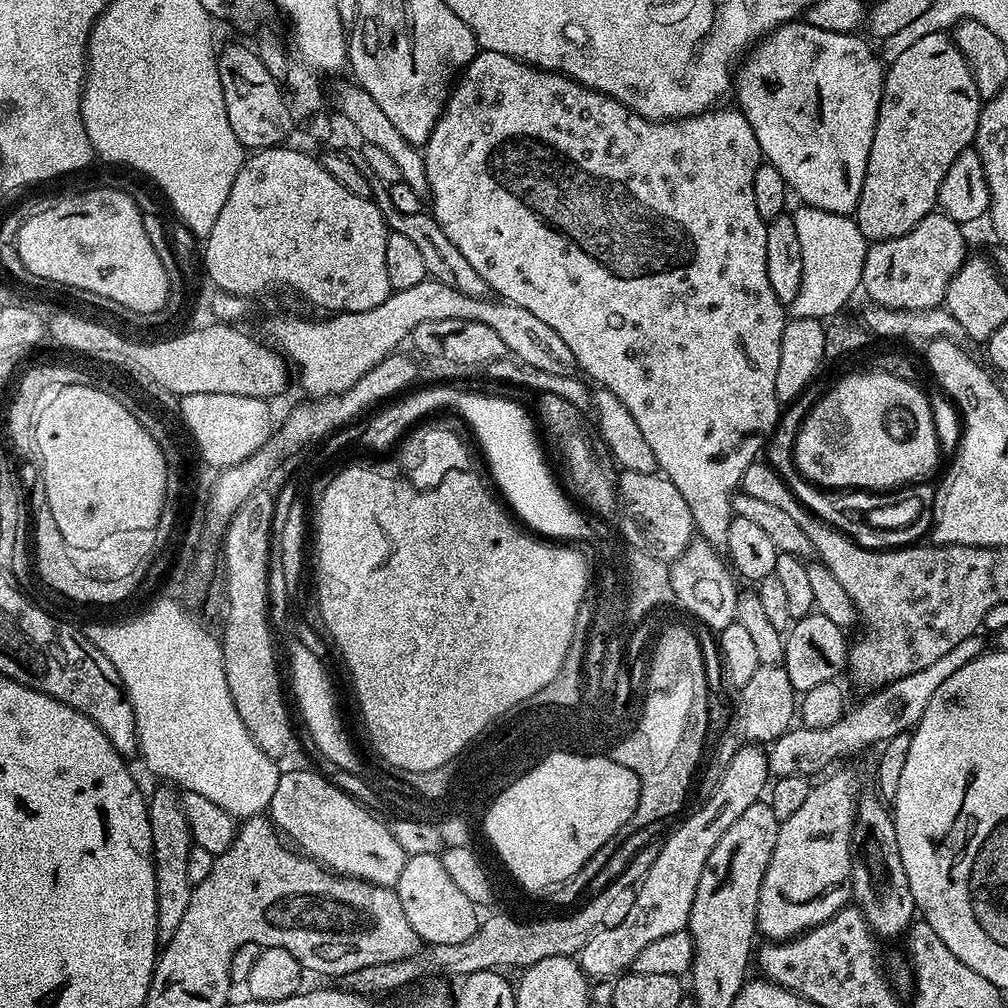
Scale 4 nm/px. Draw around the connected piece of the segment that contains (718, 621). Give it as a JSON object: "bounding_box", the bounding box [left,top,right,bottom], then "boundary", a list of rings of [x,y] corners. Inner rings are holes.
{"bounding_box":[668,538,738,630],"boundary":[[[702,538],[693,539],[688,549],[678,559],[671,561],[668,573],[675,603],[680,603],[690,615],[697,616],[706,627],[719,630],[737,623],[738,582],[725,557],[711,544]]]}

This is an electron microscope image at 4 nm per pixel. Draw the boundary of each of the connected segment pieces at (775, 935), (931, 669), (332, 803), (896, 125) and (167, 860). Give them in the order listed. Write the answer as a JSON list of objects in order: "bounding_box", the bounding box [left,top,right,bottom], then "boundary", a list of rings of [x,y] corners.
[{"bounding_box":[756,772,862,942],"boundary":[[[836,772],[833,776],[825,775],[821,784],[813,783],[806,794],[806,802],[802,802],[802,806],[798,806],[798,810],[794,810],[794,814],[790,814],[790,818],[780,821],[780,829],[778,830],[778,842],[774,842],[774,854],[770,858],[770,866],[766,870],[766,878],[762,878],[762,890],[758,894],[758,914],[756,915],[756,926],[761,937],[767,938],[772,942],[783,942],[791,940],[794,936],[800,936],[803,932],[808,932],[811,928],[817,928],[822,922],[826,922],[834,914],[838,914],[838,910],[849,907],[852,900],[852,861],[854,859],[854,845],[852,843],[852,826],[856,819],[857,797],[861,795],[862,789],[856,781],[856,776],[852,772]]]},{"bounding_box":[768,634,984,777],"boundary":[[[977,634],[958,642],[958,646],[952,647],[942,658],[937,658],[926,670],[914,670],[914,674],[906,674],[906,678],[898,678],[894,682],[884,685],[875,691],[869,700],[858,705],[857,708],[849,707],[843,718],[834,722],[834,726],[822,726],[821,728],[805,728],[803,726],[789,727],[777,740],[773,740],[768,752],[768,770],[773,777],[782,776],[806,776],[815,777],[815,772],[823,773],[831,769],[835,760],[843,756],[850,756],[870,744],[882,746],[890,738],[894,738],[903,732],[911,733],[916,723],[926,714],[926,706],[930,706],[930,698],[950,674],[962,670],[966,662],[974,662],[974,658],[984,655],[983,635]]]},{"bounding_box":[267,768,406,888],"boundary":[[[308,768],[281,771],[267,811],[272,823],[303,855],[328,871],[381,884],[384,888],[392,888],[398,882],[406,854],[394,842],[391,827],[383,824],[375,811],[332,784],[327,775],[319,776]]]},{"bounding_box":[854,31,982,242],"boundary":[[[947,31],[921,38],[903,51],[884,73],[882,102],[874,126],[874,142],[866,162],[866,178],[862,182],[860,200],[856,203],[854,219],[870,242],[898,238],[937,207],[938,186],[946,178],[946,170],[962,150],[973,147],[982,101],[974,86],[974,78],[966,58],[958,50],[955,39]]]},{"bounding_box":[147,786,194,944],"boundary":[[[162,786],[153,796],[147,797],[150,838],[152,839],[152,861],[156,867],[156,893],[158,894],[158,942],[165,944],[174,938],[186,906],[190,906],[193,885],[186,874],[186,858],[194,847],[192,831],[186,822],[186,814],[180,805],[180,796],[172,786]]]}]

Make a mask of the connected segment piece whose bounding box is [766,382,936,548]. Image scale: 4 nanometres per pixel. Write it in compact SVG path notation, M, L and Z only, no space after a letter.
M813 382L804 389L804 392L797 400L793 400L781 411L779 420L776 421L776 429L768 437L766 445L766 460L771 464L783 480L788 483L788 488L803 502L803 504L815 512L816 515L823 518L827 524L833 528L852 537L857 544L864 548L898 548L901 546L911 546L921 538L929 535L930 529L934 523L936 514L936 488L928 485L928 482L917 482L911 486L905 486L899 490L889 491L887 494L873 494L868 490L848 490L843 494L833 494L812 483L811 480L801 476L799 468L796 466L796 439L800 433L800 424L808 417L808 411L816 404L822 395L822 388L819 383Z

